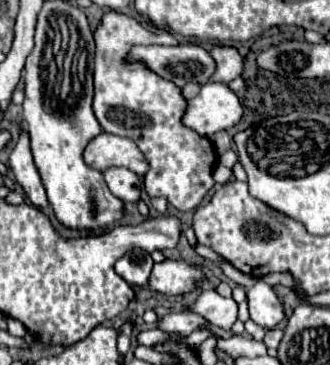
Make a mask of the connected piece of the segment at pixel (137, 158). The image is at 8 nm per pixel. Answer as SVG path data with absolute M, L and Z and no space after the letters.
M105 132L93 138L93 142L89 142L85 150L85 162L89 162L89 166L101 172L111 166L125 166L131 172L145 176L149 170L143 152L137 148L133 140Z

